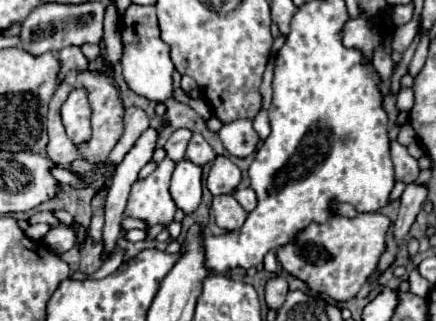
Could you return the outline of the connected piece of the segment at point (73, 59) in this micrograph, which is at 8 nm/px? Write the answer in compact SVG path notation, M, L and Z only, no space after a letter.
M78 47L62 49L58 53L58 59L60 59L60 79L58 81L64 81L68 71L86 71L88 69L88 61Z

